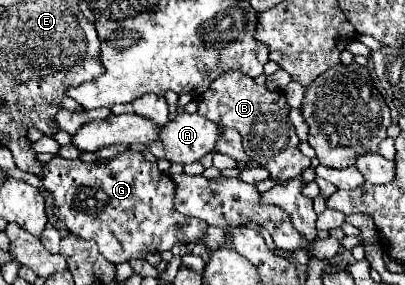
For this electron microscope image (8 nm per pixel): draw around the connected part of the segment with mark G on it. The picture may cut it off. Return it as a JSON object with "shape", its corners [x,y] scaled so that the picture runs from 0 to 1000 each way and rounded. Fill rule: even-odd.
{"shape":[[[306,530],[277,551],[262,579],[237,572],[207,572],[198,558],[158,558],[133,551],[109,579],[104,607],[109,663],[133,691],[133,754],[158,782],[158,796],[202,832],[202,839],[232,839],[247,867],[247,888],[262,916],[291,930],[311,923],[321,909],[351,909],[360,888],[380,881],[415,881],[435,846],[449,860],[477,863],[494,849],[511,800],[511,782],[481,761],[459,761],[447,747],[425,740],[425,628],[385,593],[385,572],[370,572],[356,558],[341,530]],[[435,789],[449,789],[449,811],[435,811]]]}

